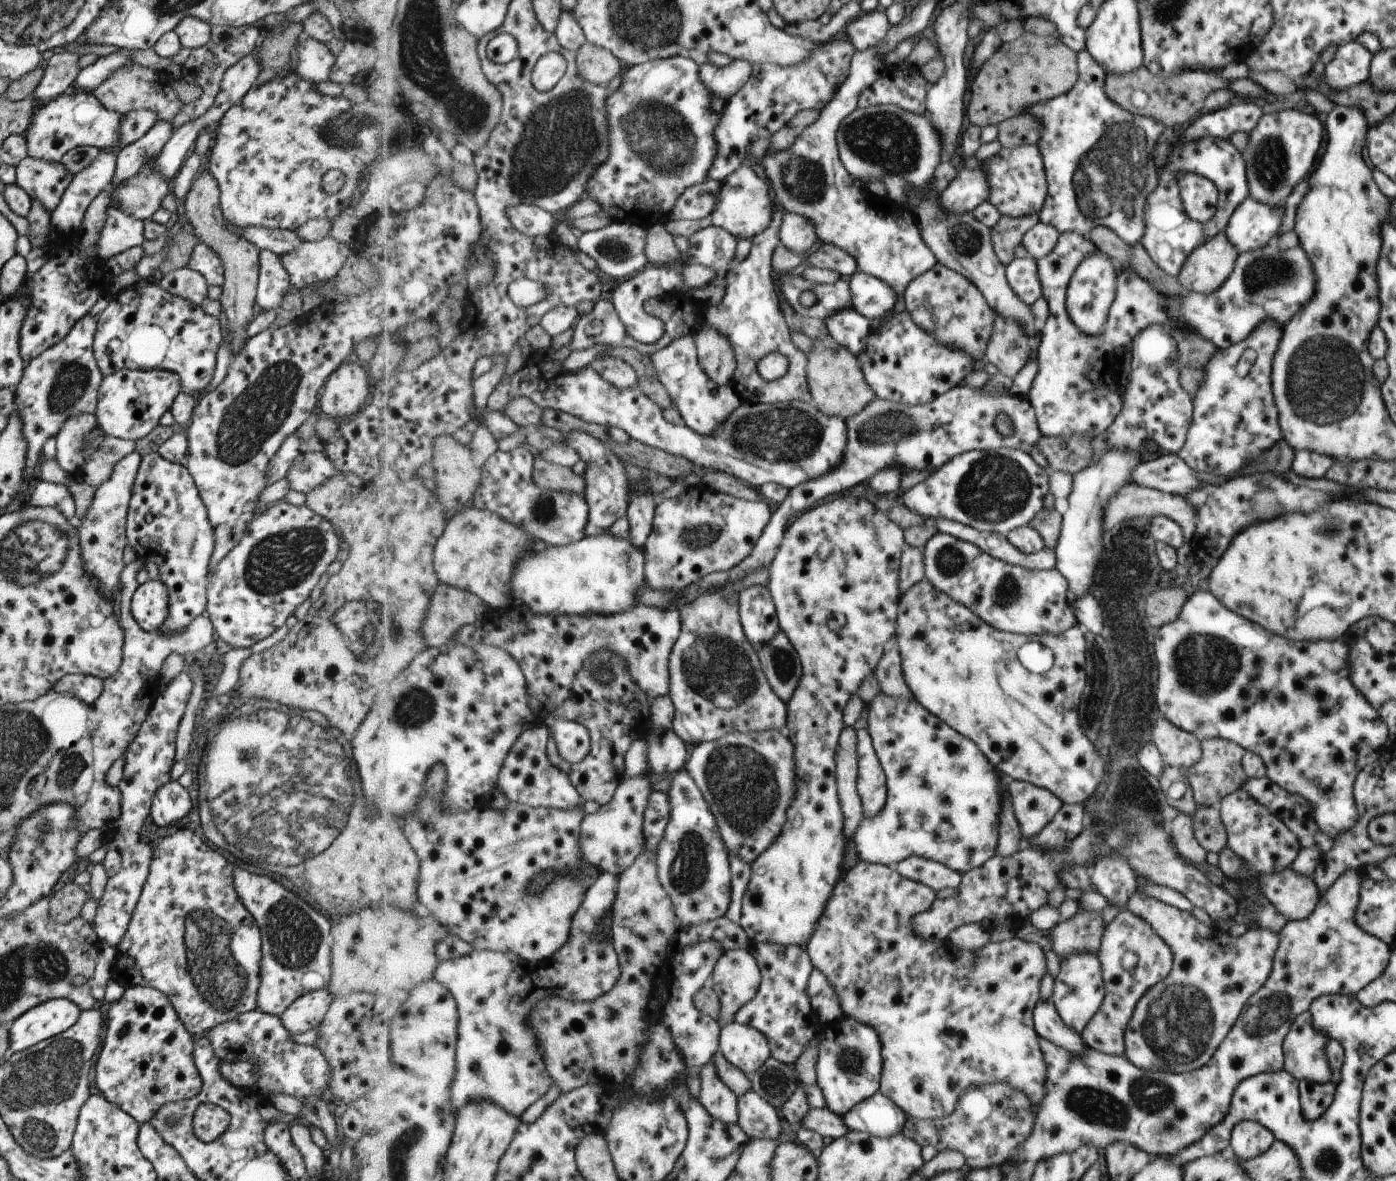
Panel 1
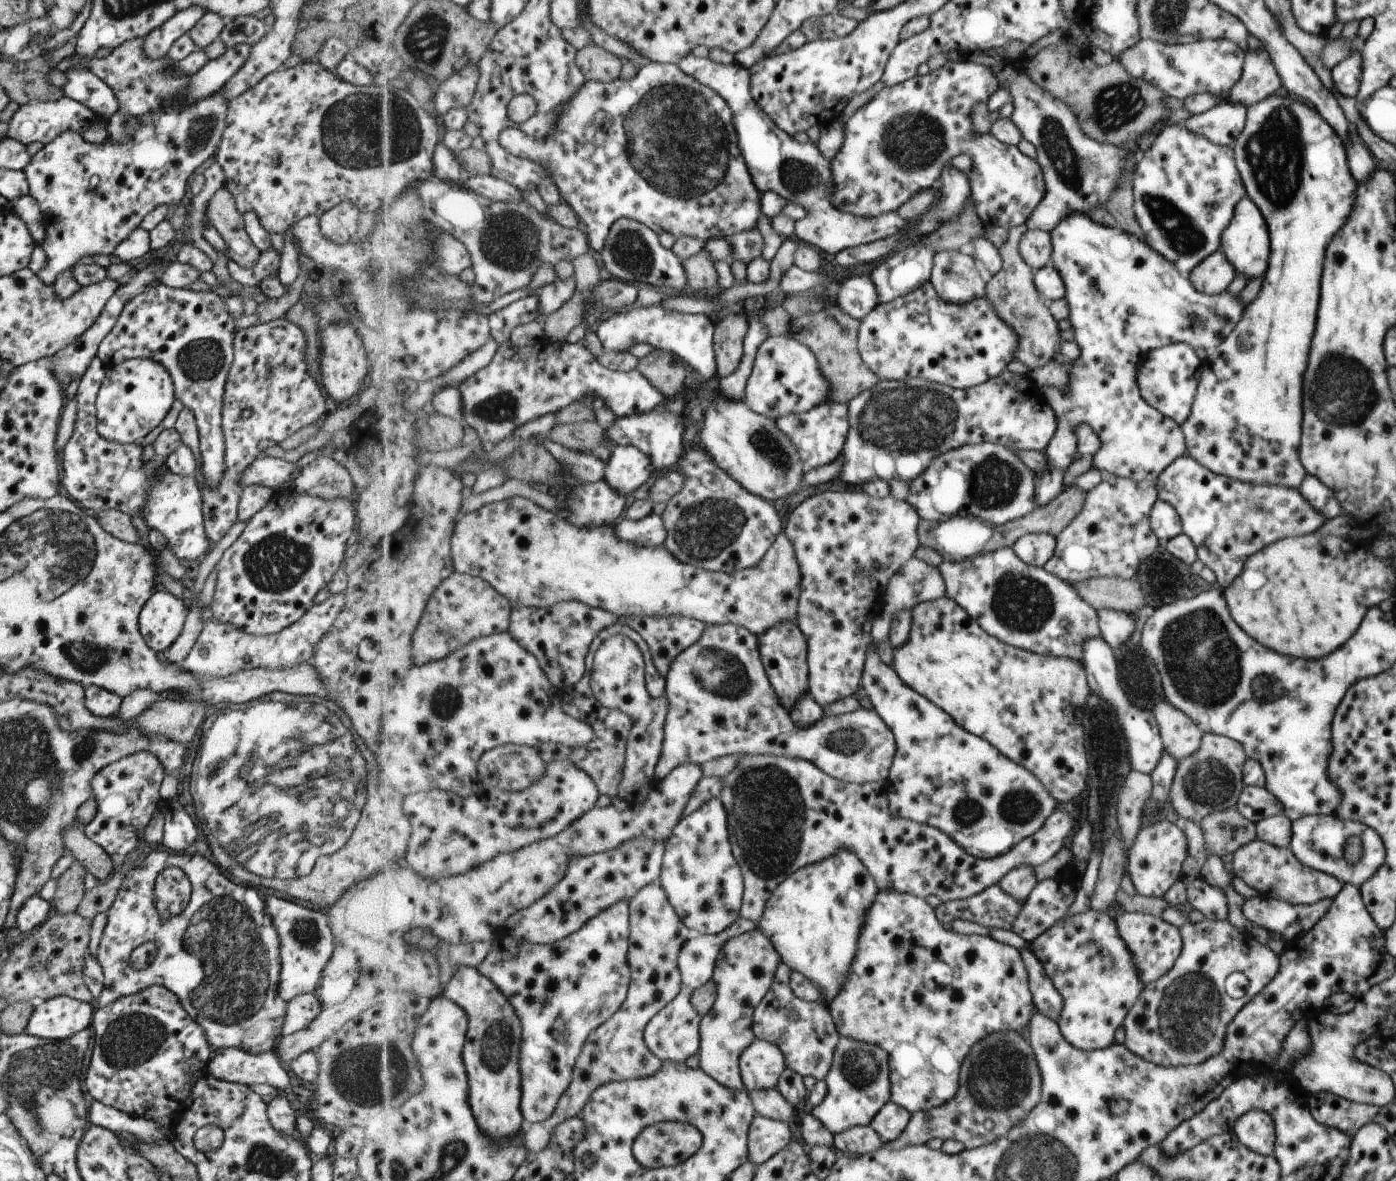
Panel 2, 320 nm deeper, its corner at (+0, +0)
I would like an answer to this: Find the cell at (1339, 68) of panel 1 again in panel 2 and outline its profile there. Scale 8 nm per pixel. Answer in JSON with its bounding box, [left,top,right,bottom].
[1330,49,1360,97]

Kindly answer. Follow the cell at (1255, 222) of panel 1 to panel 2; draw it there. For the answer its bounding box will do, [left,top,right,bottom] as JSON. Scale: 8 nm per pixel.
[1220,197,1270,282]

